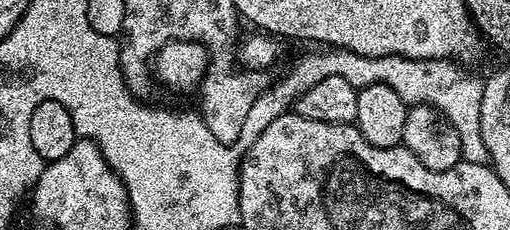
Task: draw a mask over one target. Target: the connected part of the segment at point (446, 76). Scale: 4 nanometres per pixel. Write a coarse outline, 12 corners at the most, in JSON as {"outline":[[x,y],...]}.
{"outline":[[304,55],[284,83],[293,97],[326,77],[390,85],[441,111],[469,163],[488,163],[483,82],[447,59]]}

